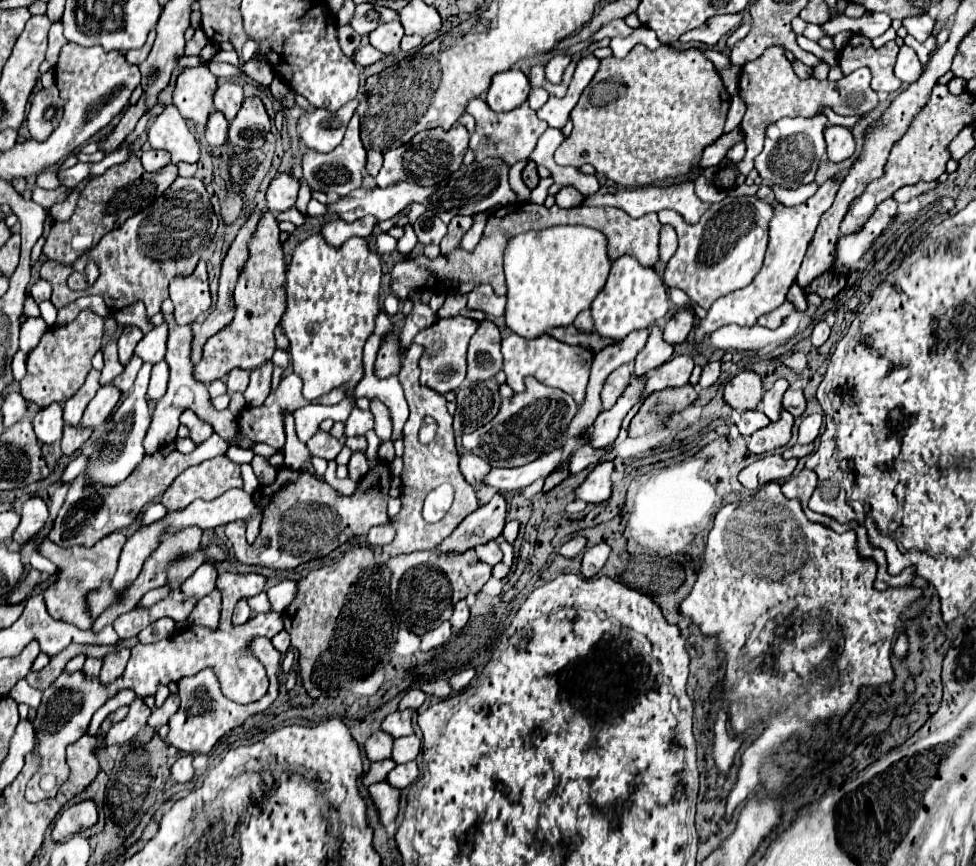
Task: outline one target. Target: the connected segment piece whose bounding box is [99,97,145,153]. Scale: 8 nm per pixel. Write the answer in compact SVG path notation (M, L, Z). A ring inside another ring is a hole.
M139 97L139 101L135 105L129 105L127 111L121 115L121 121L111 131L109 139L105 143L99 143L99 149L109 153L113 147L119 147L123 143L123 139L135 129L137 121L143 117L143 113L145 113L145 97Z

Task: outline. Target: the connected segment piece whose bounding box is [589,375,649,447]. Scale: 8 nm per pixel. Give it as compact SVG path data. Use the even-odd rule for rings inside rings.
M637 375L631 377L631 385L627 387L627 391L617 399L617 403L607 409L601 411L599 417L593 423L593 429L589 433L589 443L593 447L607 447L615 441L615 437L619 435L621 423L625 419L625 415L631 411L633 405L637 405L645 393L645 385L647 385L647 375L643 375L641 379Z

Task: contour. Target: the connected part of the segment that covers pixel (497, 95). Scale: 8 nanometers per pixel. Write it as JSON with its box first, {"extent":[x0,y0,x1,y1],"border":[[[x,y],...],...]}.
{"extent":[487,69,531,111],"border":[[[509,69],[493,77],[493,83],[487,91],[487,103],[493,111],[511,111],[529,97],[531,85],[523,71]]]}

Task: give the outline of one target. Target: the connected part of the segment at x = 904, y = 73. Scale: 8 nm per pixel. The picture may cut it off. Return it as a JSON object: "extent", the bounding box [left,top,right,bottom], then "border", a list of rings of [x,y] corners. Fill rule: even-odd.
{"extent":[895,45,923,83],"border":[[[903,45],[899,49],[899,55],[897,55],[897,63],[895,63],[895,77],[901,79],[903,83],[913,83],[919,79],[919,75],[923,73],[923,67],[917,59],[917,55],[913,53],[911,47]]]}

